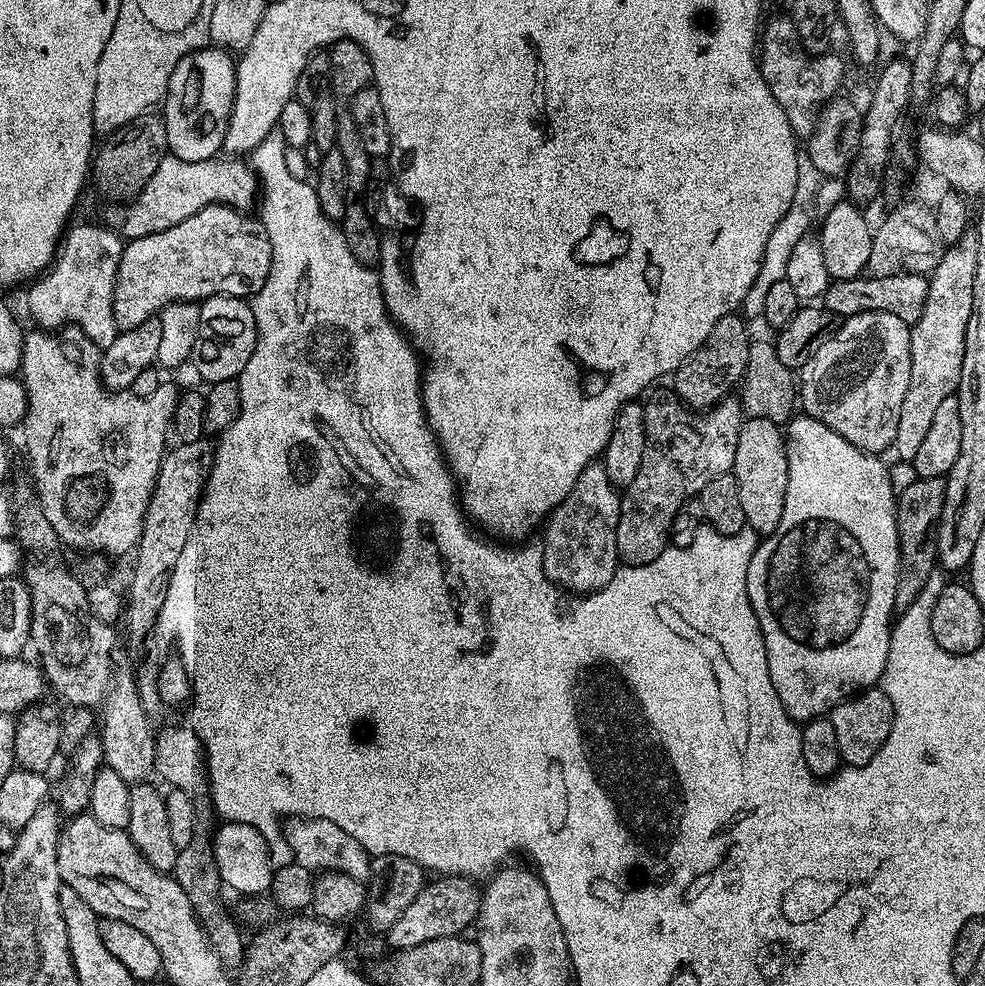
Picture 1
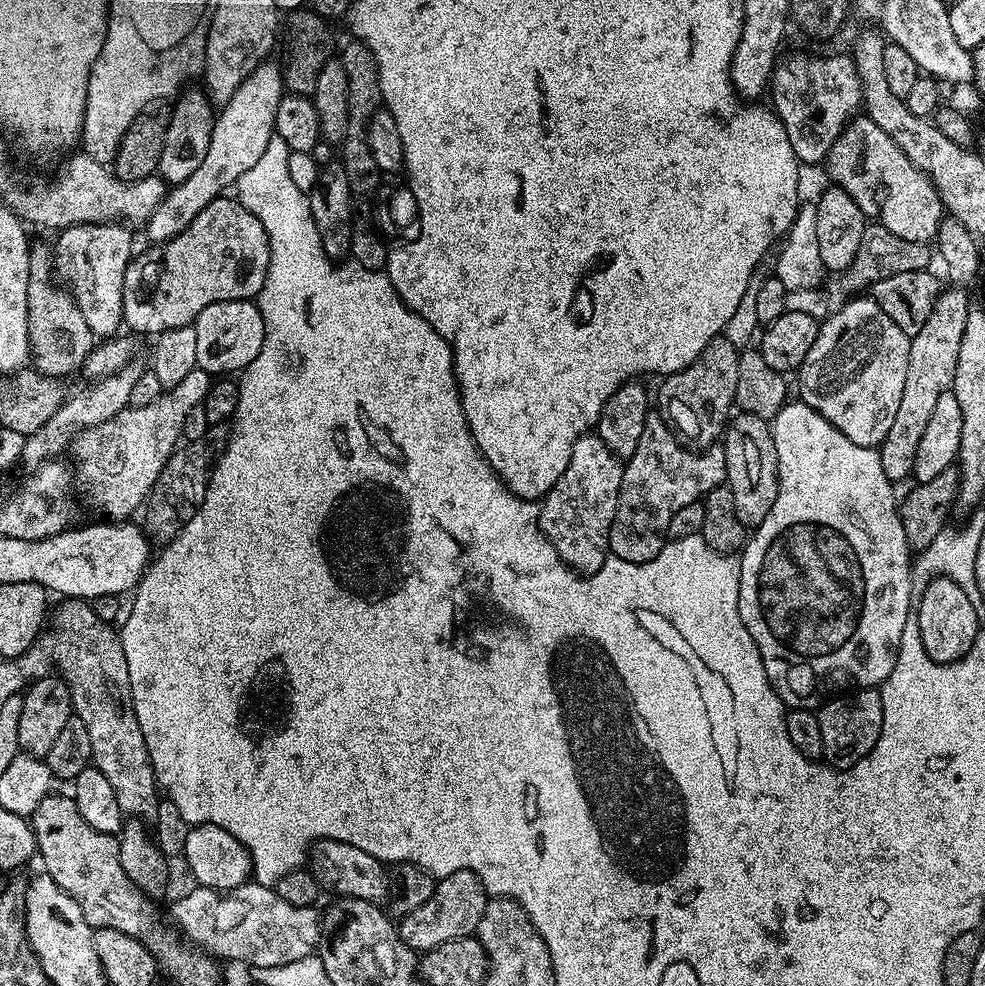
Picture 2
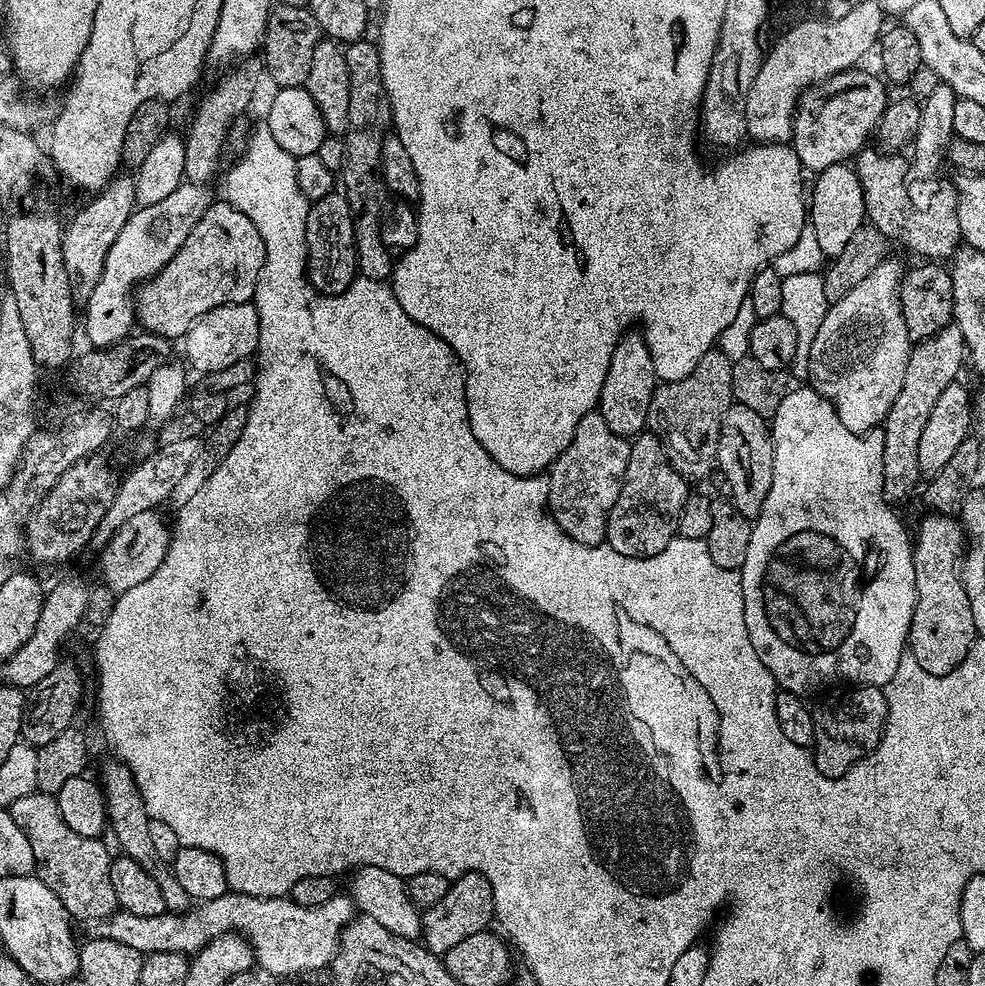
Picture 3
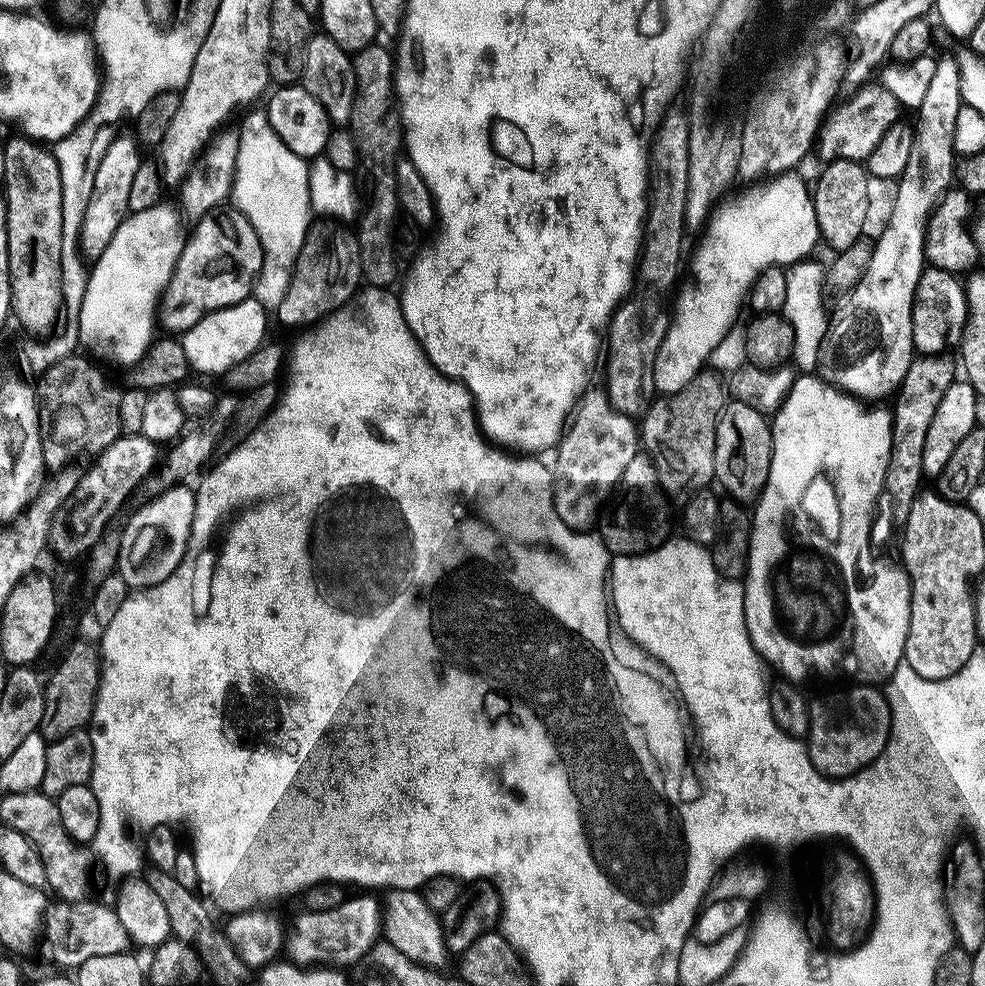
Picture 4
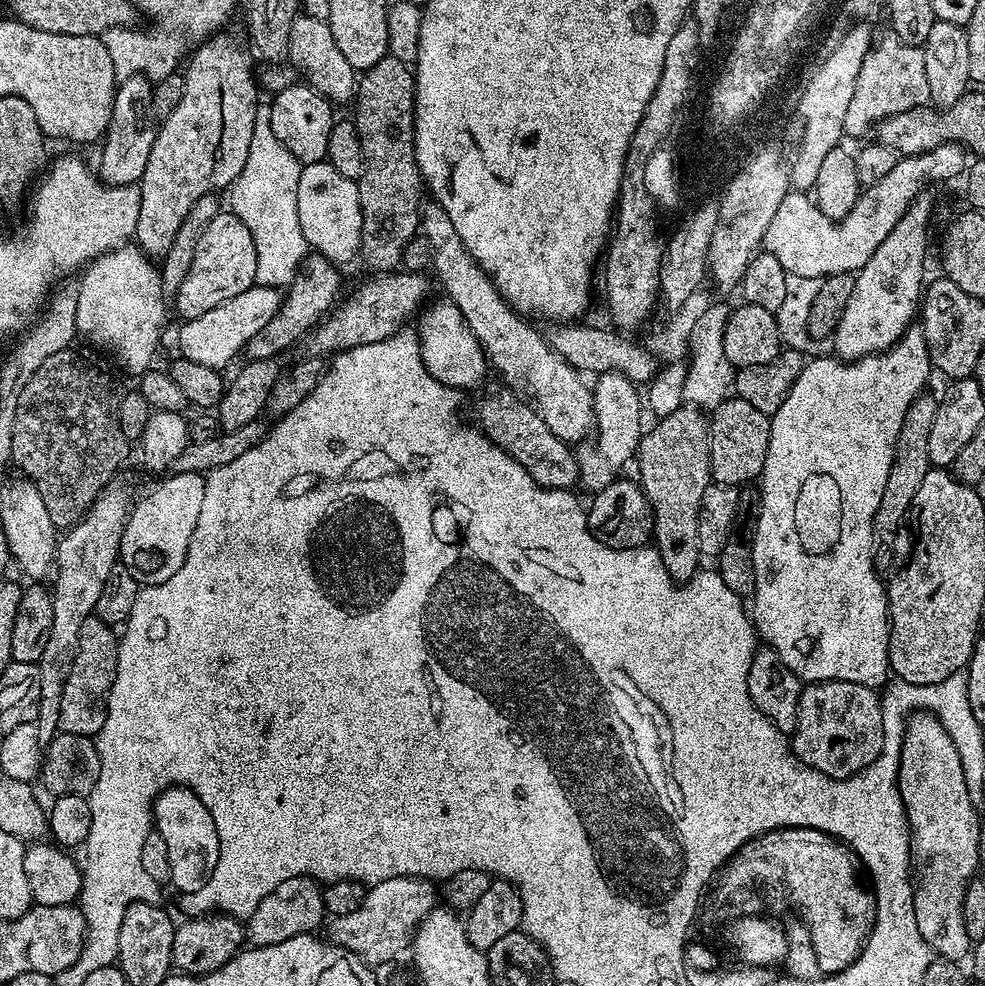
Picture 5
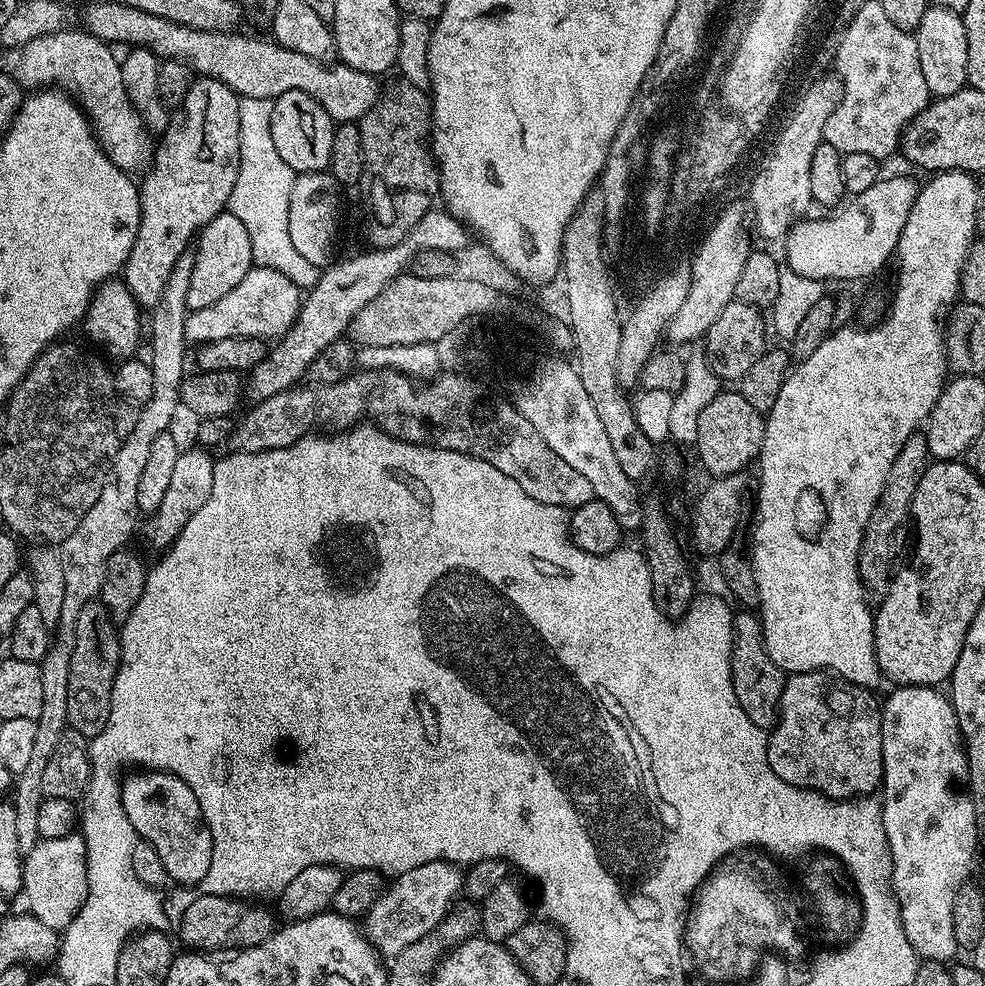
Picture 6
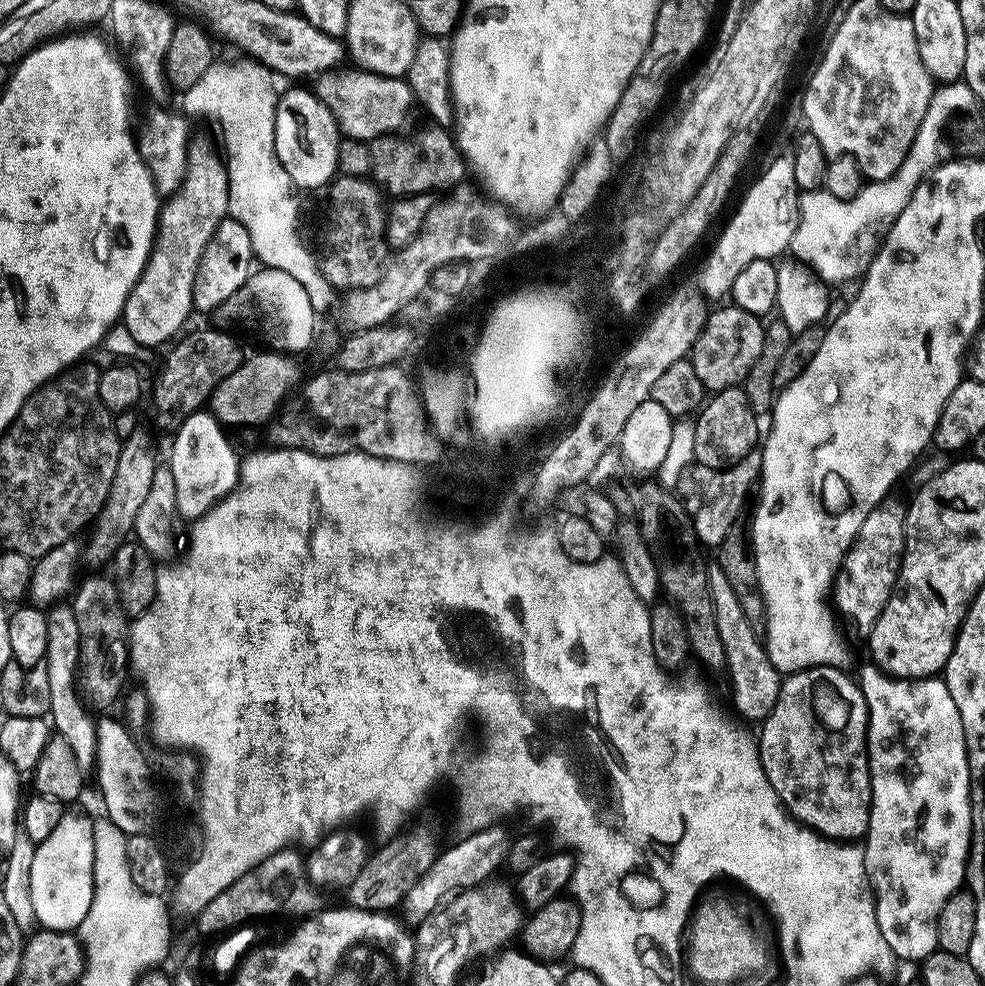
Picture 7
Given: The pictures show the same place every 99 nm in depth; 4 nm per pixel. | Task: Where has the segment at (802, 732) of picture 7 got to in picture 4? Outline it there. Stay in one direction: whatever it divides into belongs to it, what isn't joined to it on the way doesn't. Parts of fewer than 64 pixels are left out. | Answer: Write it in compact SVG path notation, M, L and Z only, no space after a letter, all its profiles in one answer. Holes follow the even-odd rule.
M852 682L849 685L849 688L836 688L833 692L811 697L808 705L808 756L819 772L833 778L853 776L855 772L861 772L866 765L874 762L874 758L878 758L878 754L882 754L886 746L892 725L892 707L888 704L887 695L879 687L863 682Z

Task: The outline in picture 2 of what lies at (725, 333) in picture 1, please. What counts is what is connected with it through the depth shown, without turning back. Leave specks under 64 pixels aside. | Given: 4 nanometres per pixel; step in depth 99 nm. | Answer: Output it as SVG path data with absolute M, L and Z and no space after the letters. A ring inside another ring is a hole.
M721 334L708 343L694 363L659 381L663 415L685 441L693 440L696 446L712 446L723 437L736 404L739 361L740 352Z

